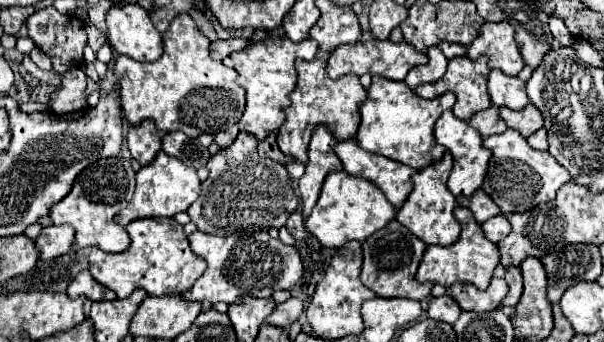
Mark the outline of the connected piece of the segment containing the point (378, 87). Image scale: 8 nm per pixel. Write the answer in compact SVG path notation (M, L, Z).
M373 77L367 93L369 97L361 105L361 123L355 133L355 141L361 149L385 155L413 169L423 169L425 165L441 159L441 155L435 153L433 125L445 109L453 107L453 93L445 93L437 99L421 99L405 85L405 81L391 81L385 77Z

